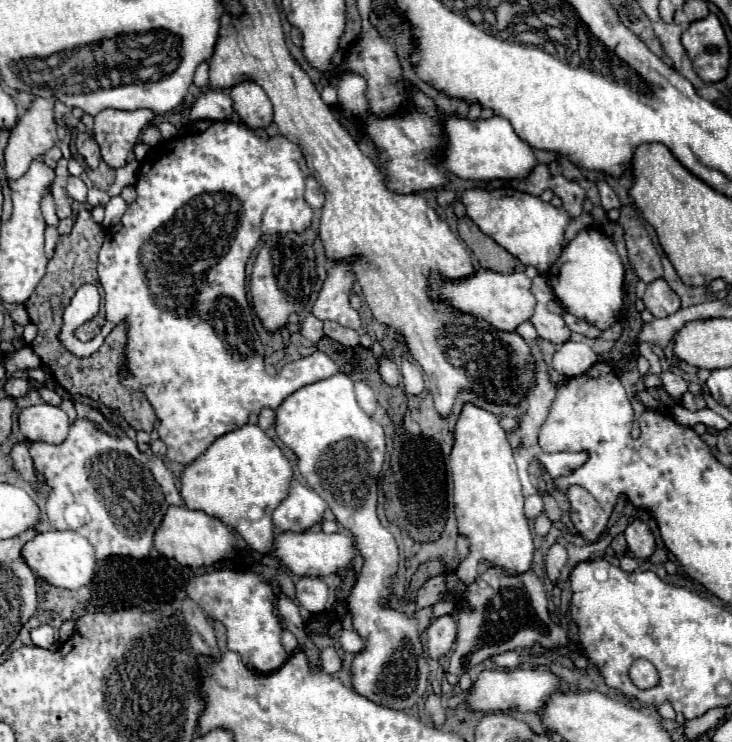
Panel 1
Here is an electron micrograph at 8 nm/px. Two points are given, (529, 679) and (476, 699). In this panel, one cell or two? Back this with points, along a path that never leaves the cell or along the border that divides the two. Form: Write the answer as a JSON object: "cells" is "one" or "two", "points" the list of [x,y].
{"cells":"one","points":[[501,686]]}

